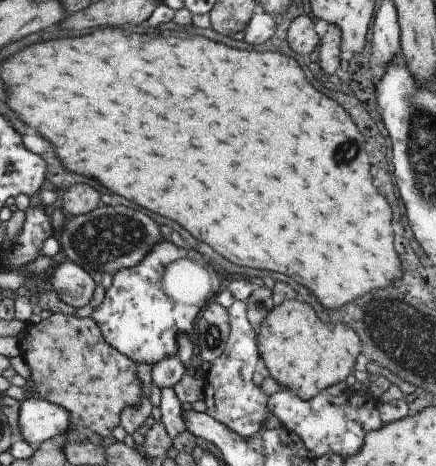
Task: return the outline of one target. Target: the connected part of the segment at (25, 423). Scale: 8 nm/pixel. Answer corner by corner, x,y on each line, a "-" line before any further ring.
25,398
20,401
17,428
22,440
31,446
67,432
69,417
64,408
45,399

